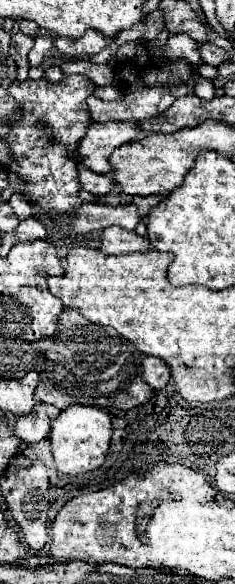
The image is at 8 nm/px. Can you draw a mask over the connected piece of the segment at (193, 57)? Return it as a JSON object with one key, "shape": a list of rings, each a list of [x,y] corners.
{"shape":[[[178,34],[178,36],[170,36],[170,40],[166,42],[166,47],[162,48],[165,56],[172,58],[186,58],[192,64],[204,64],[200,52],[198,52],[198,44],[194,40],[190,40],[190,36],[186,34]]]}

